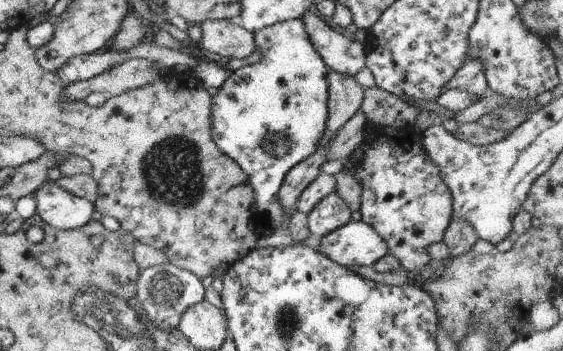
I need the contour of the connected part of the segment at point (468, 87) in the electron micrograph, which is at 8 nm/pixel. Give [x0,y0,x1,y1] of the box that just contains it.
[445,59,489,100]

